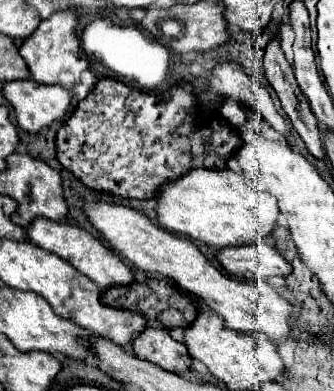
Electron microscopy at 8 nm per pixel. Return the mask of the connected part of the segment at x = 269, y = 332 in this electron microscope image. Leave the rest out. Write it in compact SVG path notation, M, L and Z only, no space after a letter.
M85 202L83 208L91 224L103 234L109 246L123 260L131 262L143 272L175 280L183 290L195 294L215 314L219 314L229 328L241 330L241 332L261 332L273 344L279 344L281 340L291 336L291 330L293 330L291 302L279 290L271 288L265 280L239 282L221 274L217 268L211 266L211 262L199 252L199 248L191 240L175 236L159 228L139 210L107 204L107 202Z

